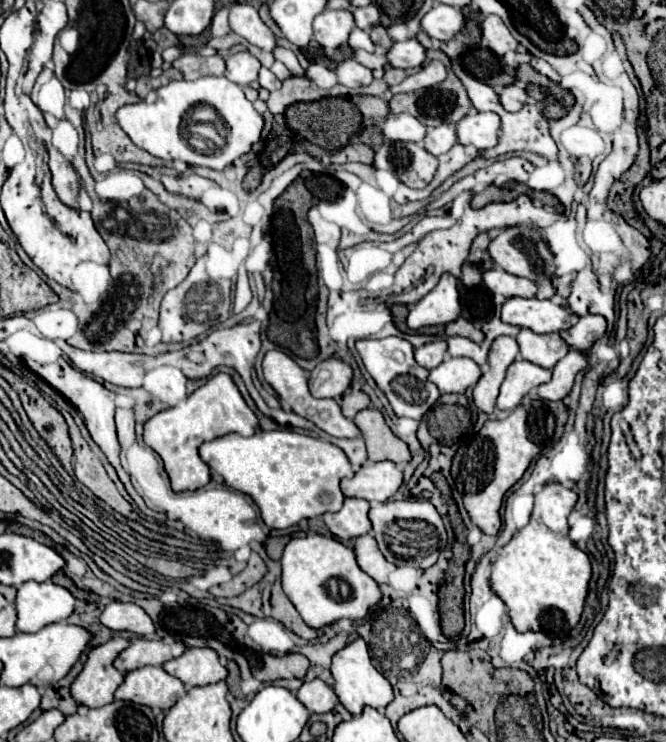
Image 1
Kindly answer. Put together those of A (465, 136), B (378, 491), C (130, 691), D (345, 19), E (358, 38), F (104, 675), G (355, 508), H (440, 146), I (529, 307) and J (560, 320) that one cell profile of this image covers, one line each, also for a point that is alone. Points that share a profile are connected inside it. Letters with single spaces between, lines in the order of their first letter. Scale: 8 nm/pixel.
A
B
C
D
E
F
G
H
I J

